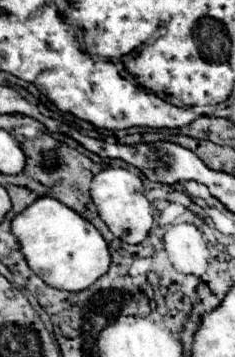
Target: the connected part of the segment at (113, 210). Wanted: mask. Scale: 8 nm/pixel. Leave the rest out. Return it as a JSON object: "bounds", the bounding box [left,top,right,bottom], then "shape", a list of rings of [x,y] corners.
{"bounds":[91,169,153,243],"shape":[[[103,169],[93,177],[91,199],[99,211],[99,217],[109,227],[109,231],[125,243],[141,243],[151,225],[153,225],[153,209],[143,193],[141,179],[129,169]]]}

